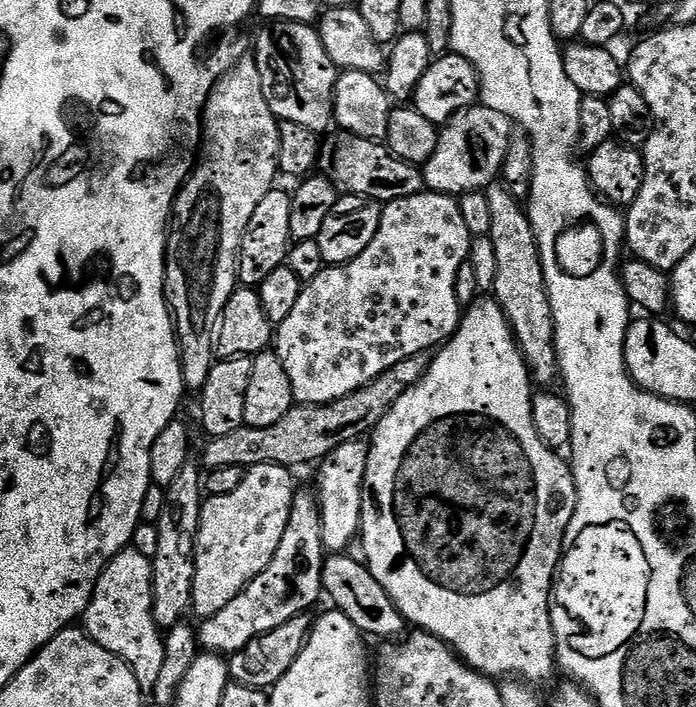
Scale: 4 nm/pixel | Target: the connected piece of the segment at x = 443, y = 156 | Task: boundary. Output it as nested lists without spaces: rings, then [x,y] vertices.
[[[483,106],[463,108],[439,129],[436,149],[424,161],[422,171],[425,185],[431,191],[457,198],[465,192],[487,189],[501,175],[508,142],[513,139],[513,125],[506,114]]]

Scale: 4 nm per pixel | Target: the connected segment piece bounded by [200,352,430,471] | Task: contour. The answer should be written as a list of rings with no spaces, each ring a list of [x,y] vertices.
[[[419,352],[410,358],[402,358],[402,362],[397,362],[390,366],[390,370],[378,374],[374,382],[354,390],[354,394],[346,394],[346,398],[338,398],[329,404],[295,405],[271,426],[245,426],[233,433],[215,436],[207,441],[200,458],[201,463],[209,471],[230,465],[243,468],[254,464],[274,464],[287,468],[295,468],[294,466],[302,463],[315,465],[338,446],[363,437],[377,428],[394,402],[398,402],[398,398],[424,376],[429,363],[429,353]]]

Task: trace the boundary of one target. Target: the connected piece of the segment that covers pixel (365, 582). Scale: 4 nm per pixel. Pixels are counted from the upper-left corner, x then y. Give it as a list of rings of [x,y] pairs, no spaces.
[[[332,554],[325,559],[322,570],[322,592],[333,600],[335,611],[346,614],[354,626],[364,633],[365,637],[377,636],[377,641],[392,642],[405,635],[406,621],[403,614],[394,606],[390,594],[378,586],[370,574],[367,563],[358,561],[352,554]]]

